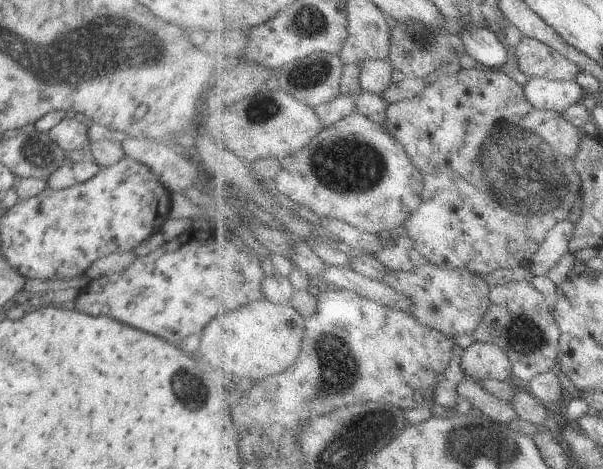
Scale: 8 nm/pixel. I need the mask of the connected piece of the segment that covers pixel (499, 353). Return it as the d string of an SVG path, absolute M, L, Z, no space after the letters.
M478 342L467 348L462 355L462 371L475 380L498 379L510 381L514 377L514 365L511 356L505 352L504 344L497 346L493 342Z

